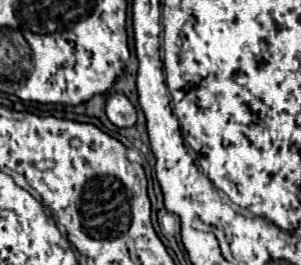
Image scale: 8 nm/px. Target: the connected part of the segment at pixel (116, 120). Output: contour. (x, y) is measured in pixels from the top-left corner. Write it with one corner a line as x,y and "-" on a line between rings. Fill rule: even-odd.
123,94
110,95
105,102
105,113
117,128
129,128
137,121
137,111

